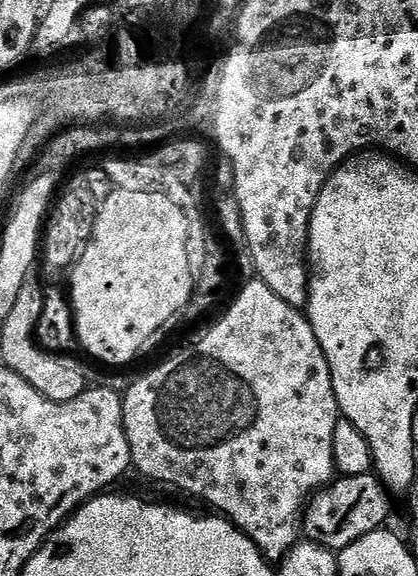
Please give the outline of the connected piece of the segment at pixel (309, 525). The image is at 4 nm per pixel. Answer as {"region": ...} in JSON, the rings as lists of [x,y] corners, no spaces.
{"region":[[[374,472],[352,477],[340,476],[320,489],[307,503],[303,515],[302,536],[308,542],[338,551],[357,543],[365,535],[384,528],[391,513],[392,494]]]}

